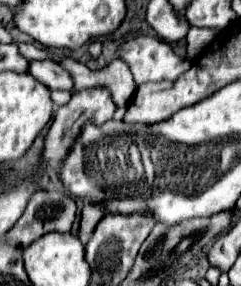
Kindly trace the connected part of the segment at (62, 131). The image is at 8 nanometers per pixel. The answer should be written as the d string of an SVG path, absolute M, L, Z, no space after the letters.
M96 86L96 88L88 88L88 90L80 90L76 94L72 94L72 100L64 106L60 106L54 114L54 122L50 126L48 138L46 138L46 146L44 146L44 160L50 162L54 158L54 162L62 162L62 158L68 154L68 148L72 146L74 138L78 136L78 130L82 128L82 122L106 122L108 118L114 116L116 112L116 104L112 100L112 94L108 92L108 88Z

